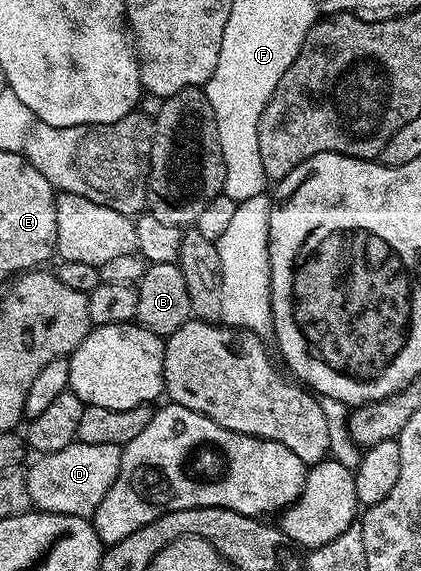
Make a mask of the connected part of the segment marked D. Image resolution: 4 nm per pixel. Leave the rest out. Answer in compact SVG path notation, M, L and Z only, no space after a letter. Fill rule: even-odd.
M79 442L53 454L40 456L25 475L29 500L41 511L90 518L114 484L120 460L121 447L117 445L87 445Z

